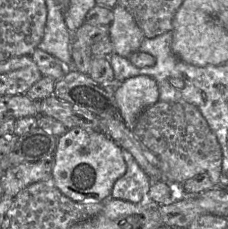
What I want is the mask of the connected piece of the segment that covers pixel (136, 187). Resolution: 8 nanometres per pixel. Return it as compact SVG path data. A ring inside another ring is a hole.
M123 150L123 156L127 170L123 176L116 180L110 196L105 201L115 198L132 203L154 204L148 195L151 185L150 178L128 151Z

